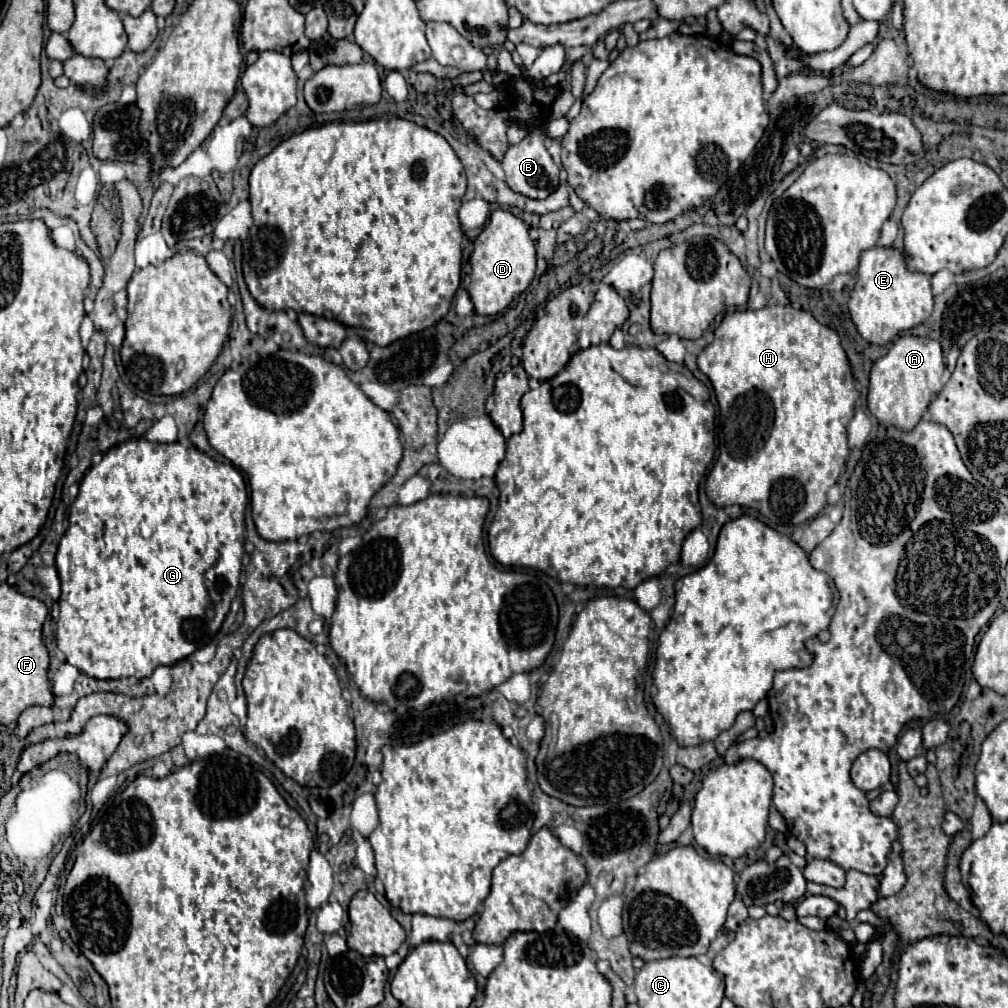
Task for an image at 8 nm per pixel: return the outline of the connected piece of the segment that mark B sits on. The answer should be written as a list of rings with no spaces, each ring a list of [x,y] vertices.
[[[529,133],[519,145],[513,145],[507,149],[505,159],[501,161],[501,167],[505,171],[507,185],[525,197],[543,199],[549,197],[559,187],[559,167],[553,163],[547,147],[545,147],[545,135],[543,133]]]

